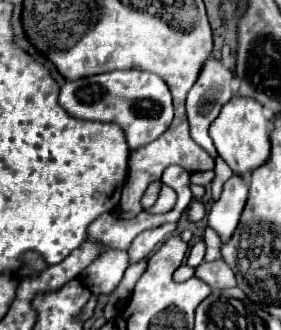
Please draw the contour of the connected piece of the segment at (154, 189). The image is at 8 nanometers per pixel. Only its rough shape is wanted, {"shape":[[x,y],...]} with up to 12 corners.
{"shape":[[161,180],[149,184],[145,190],[143,208],[155,204],[159,190],[161,190]]}

